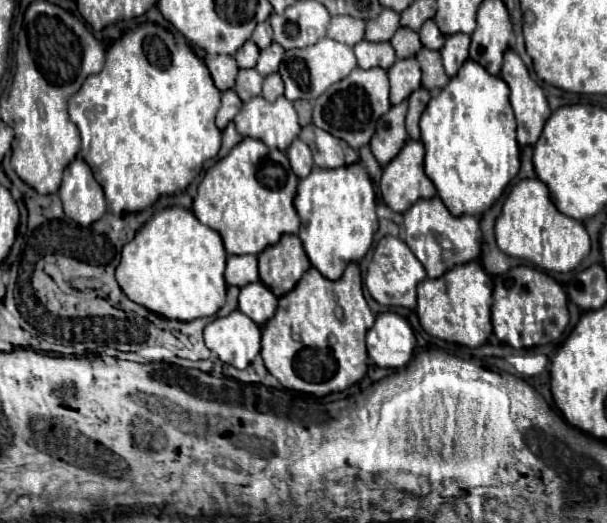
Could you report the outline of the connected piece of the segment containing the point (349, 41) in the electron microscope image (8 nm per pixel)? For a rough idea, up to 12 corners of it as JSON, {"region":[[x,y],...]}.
{"region":[[334,16],[326,36],[346,46],[364,40],[364,20]]}

